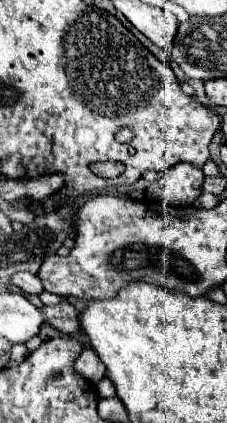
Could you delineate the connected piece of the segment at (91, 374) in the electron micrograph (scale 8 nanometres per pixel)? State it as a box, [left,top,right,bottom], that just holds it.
[74,347,104,385]

